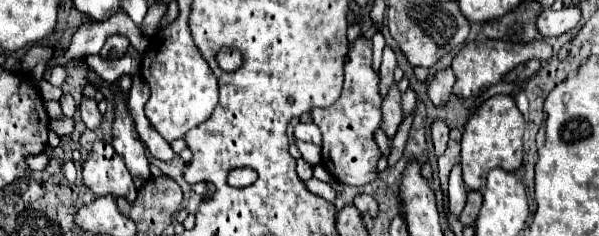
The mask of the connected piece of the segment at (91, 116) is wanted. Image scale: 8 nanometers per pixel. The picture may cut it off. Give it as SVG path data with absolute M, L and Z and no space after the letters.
M85 96L85 98L81 100L81 104L79 104L79 112L81 112L81 118L83 118L83 122L87 124L89 130L97 130L97 128L101 126L103 116L101 116L101 112L99 112L97 100Z

